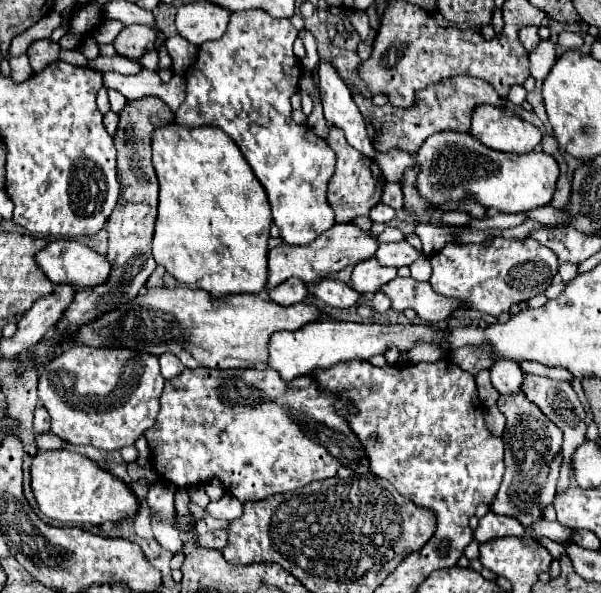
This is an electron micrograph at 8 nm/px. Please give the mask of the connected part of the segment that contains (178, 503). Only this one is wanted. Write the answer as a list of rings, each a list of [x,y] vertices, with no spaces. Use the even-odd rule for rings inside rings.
[[[177,489],[175,491],[175,511],[177,511],[177,515],[189,515],[187,505],[189,505],[187,489]]]

